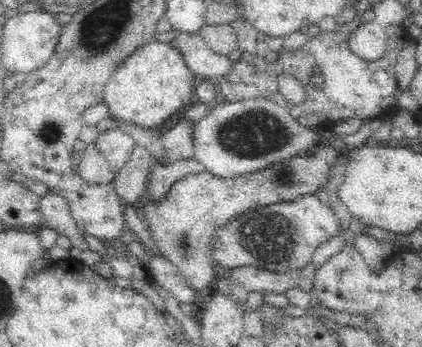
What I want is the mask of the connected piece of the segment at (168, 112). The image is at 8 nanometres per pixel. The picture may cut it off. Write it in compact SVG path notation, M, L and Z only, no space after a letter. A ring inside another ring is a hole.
M152 38L115 69L105 85L103 102L112 118L159 132L162 122L191 105L197 81L197 76L188 69L183 55L172 42Z

